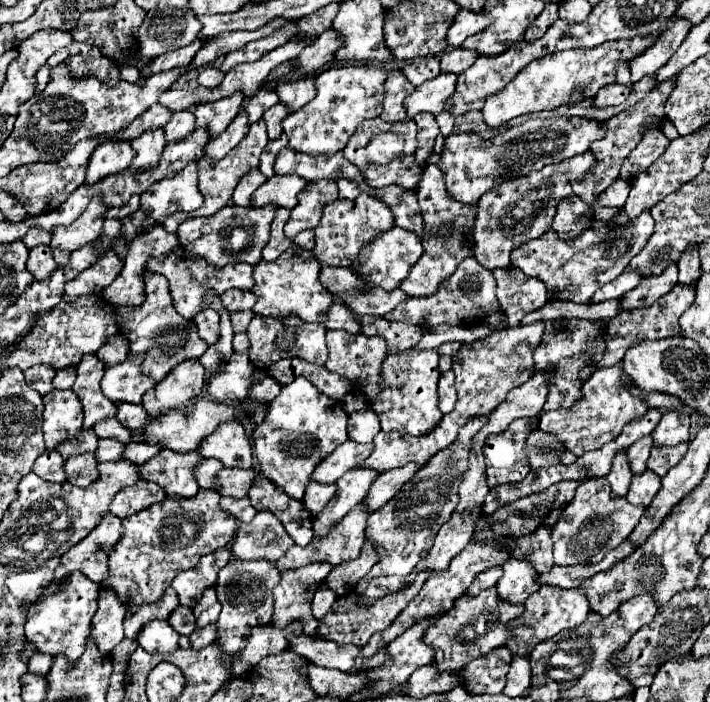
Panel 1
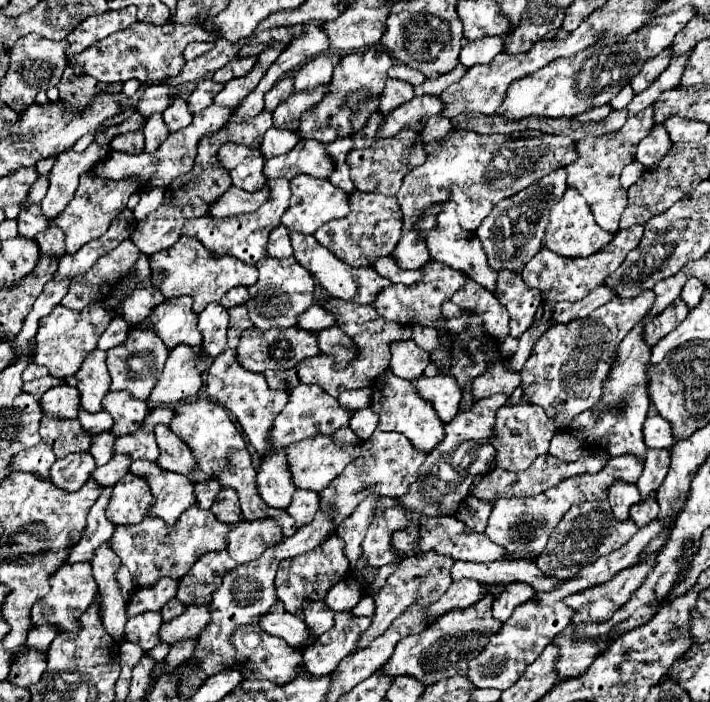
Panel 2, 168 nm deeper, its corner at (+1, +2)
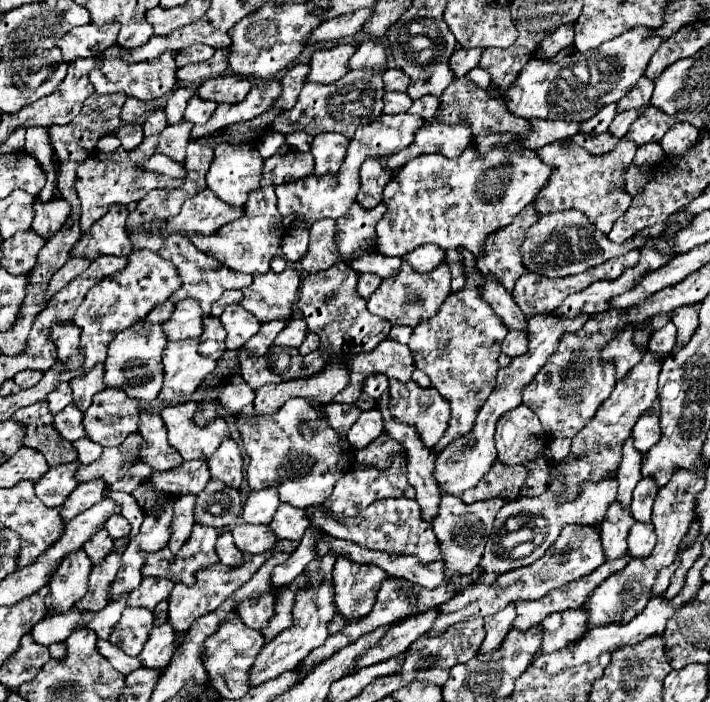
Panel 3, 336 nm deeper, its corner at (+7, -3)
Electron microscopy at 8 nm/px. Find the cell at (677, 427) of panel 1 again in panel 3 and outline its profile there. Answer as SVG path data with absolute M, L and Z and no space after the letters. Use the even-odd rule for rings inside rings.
M641 415L633 427L633 439L635 439L635 449L647 453L647 449L661 439L657 415Z

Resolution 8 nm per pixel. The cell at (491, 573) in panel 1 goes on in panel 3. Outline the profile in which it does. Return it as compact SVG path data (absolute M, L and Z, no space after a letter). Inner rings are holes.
M429 609L429 613L421 613L421 617L409 617L401 623L393 625L391 631L375 647L371 647L363 657L357 659L357 669L397 657L417 637L425 635L429 631L429 625L433 625L435 619L437 619L437 609Z

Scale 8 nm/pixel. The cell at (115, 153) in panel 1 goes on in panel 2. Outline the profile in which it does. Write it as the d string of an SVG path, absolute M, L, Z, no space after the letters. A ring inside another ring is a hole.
M127 132L123 136L115 136L115 140L111 140L111 150L119 150L119 152L143 152L143 132Z

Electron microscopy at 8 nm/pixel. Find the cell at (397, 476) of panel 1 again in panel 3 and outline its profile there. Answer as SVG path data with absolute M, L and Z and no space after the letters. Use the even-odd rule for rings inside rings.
M337 557L333 569L337 613L345 615L347 619L365 617L377 599L383 579L387 579L383 569L365 567L349 561L347 557Z

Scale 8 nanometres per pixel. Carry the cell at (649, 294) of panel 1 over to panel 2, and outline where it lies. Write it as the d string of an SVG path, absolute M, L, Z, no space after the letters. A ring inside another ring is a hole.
M653 290L641 292L631 300L613 298L583 320L551 326L549 332L537 340L521 370L523 400L541 406L557 428L569 428L577 414L591 410L603 396L611 366L617 362L617 348L631 328L643 320L647 308L651 308L651 300L655 300Z

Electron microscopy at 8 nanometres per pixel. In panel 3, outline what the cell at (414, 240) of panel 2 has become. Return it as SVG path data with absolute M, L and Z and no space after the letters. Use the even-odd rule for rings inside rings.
M419 245L411 253L407 253L405 261L417 271L417 273L427 273L435 269L439 263L445 261L445 251L437 245Z

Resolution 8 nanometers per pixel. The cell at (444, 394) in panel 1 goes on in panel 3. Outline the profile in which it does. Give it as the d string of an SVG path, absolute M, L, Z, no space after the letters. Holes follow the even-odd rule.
M389 381L391 415L401 423L415 425L425 447L433 447L445 433L451 415L449 401L433 387L419 387L415 381Z

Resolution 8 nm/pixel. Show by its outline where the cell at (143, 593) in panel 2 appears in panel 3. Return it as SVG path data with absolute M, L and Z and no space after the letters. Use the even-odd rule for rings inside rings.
M147 577L141 581L137 589L131 591L127 607L145 607L145 609L155 609L159 601L165 601L169 593L173 591L173 581L165 581L159 577Z

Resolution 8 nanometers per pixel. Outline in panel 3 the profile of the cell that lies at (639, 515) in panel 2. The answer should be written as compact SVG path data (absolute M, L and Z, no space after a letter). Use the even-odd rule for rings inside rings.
M635 523L629 531L627 537L629 543L629 553L633 557L645 557L653 551L655 547L655 533L653 533L653 523L645 525L645 523Z

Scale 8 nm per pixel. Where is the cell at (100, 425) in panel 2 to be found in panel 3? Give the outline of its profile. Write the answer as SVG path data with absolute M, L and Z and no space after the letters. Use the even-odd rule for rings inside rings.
M71 403L67 405L61 413L55 415L53 427L61 433L61 437L65 437L67 441L77 441L81 437L85 437L85 429L83 429L83 413Z

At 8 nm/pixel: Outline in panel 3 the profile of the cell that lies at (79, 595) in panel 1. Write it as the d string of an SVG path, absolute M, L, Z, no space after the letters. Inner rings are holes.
M85 551L69 553L57 571L51 575L49 593L45 597L45 607L53 613L65 613L81 601L87 593L87 579L91 573L91 561L85 557Z

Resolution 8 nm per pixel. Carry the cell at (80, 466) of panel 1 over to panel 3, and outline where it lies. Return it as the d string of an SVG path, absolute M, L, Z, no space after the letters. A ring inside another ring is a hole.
M79 461L73 463L65 463L65 465L57 465L51 467L45 477L41 477L41 481L35 483L35 493L37 497L47 505L47 507L59 507L65 503L67 495L77 487L77 469L79 469Z

